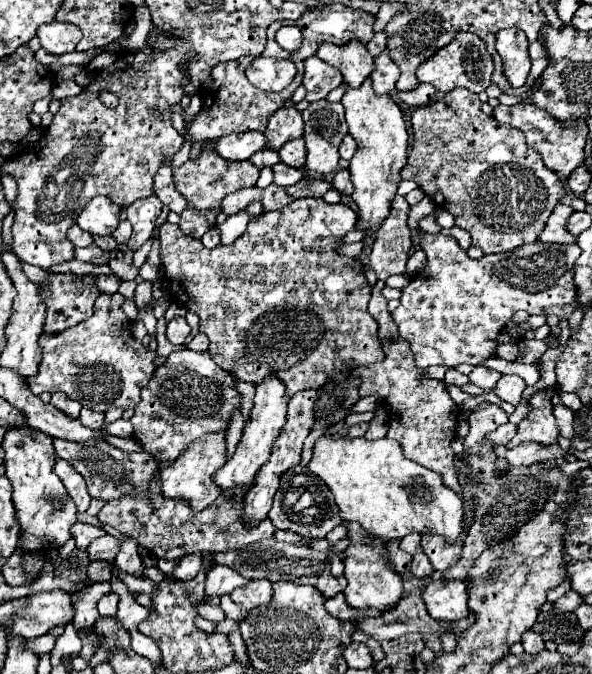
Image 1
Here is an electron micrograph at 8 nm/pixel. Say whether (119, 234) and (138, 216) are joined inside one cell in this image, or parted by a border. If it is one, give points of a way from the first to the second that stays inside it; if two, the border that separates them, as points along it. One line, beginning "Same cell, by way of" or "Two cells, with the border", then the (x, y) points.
Two cells, with the border (126, 244), (130, 240), (133, 231), (131, 223), (127, 220)

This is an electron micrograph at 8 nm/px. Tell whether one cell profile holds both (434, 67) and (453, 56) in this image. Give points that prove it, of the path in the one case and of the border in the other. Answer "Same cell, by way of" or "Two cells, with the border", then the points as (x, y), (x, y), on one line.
Same cell, by way of (446, 63)

